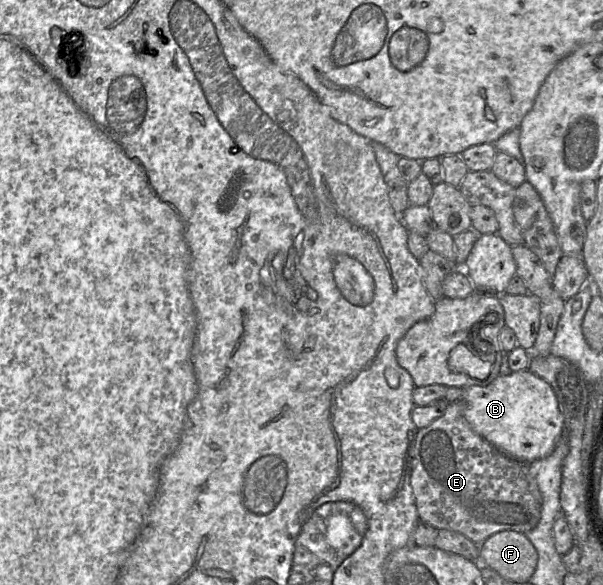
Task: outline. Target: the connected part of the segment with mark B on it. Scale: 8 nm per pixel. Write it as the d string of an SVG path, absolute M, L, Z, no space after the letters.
M528 369L509 375L499 375L486 386L472 385L463 388L464 416L474 432L497 450L518 462L530 463L550 455L564 430L564 416L551 385Z

